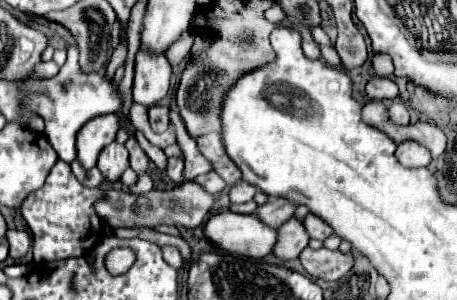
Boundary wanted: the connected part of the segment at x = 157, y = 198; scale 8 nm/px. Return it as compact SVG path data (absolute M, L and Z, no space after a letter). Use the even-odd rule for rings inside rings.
M185 182L171 190L151 190L149 194L131 194L127 190L107 190L103 200L95 204L99 218L111 228L155 228L159 224L173 224L185 228L197 228L205 222L205 216L213 212L215 196L209 194L197 182Z

